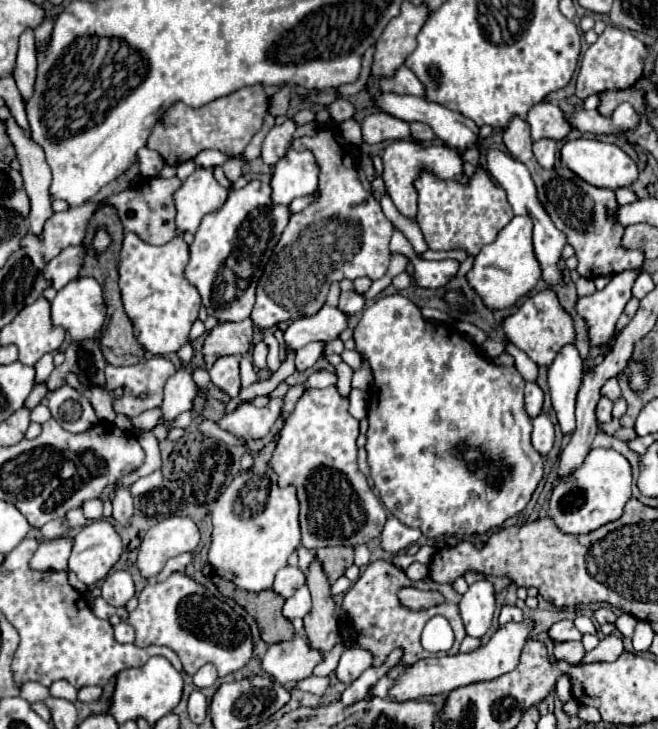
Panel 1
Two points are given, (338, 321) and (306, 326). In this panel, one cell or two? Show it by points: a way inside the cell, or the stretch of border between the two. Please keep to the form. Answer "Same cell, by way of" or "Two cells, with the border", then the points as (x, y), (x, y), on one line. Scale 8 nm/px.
Same cell, by way of (322, 325)

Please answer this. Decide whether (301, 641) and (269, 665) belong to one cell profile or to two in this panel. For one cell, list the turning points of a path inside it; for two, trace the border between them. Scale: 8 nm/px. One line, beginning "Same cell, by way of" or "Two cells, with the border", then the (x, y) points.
Same cell, by way of (289, 662)

